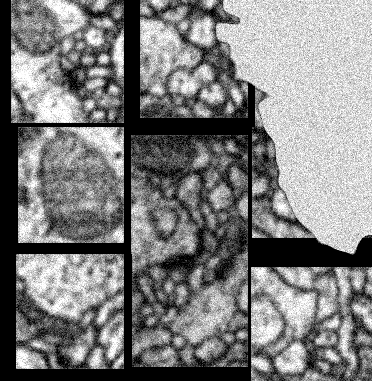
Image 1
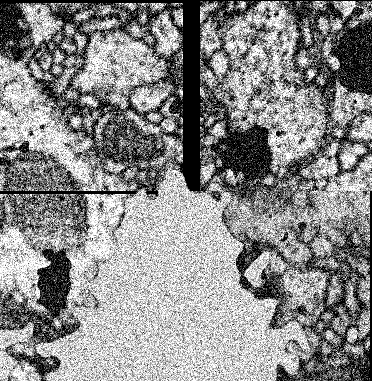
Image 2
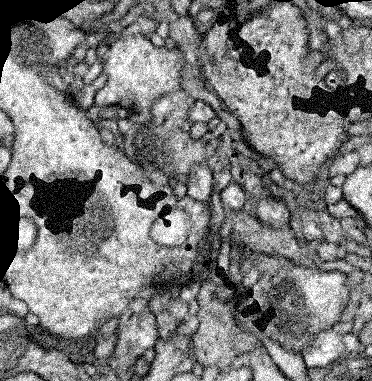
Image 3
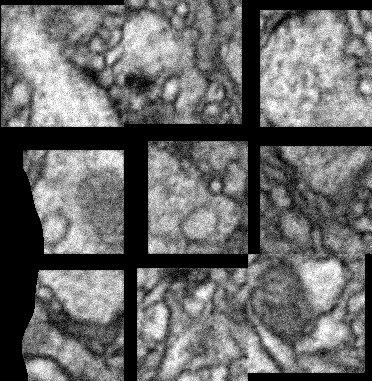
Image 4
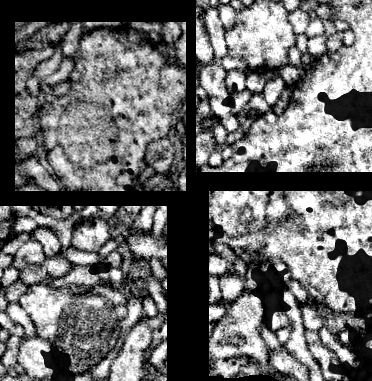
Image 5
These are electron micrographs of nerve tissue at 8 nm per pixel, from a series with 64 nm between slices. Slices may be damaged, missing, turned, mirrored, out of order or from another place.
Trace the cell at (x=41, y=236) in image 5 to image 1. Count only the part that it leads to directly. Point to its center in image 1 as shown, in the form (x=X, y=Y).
(x=283, y=206)

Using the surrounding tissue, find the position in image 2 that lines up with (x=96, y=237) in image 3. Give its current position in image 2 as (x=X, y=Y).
(x=64, y=227)

